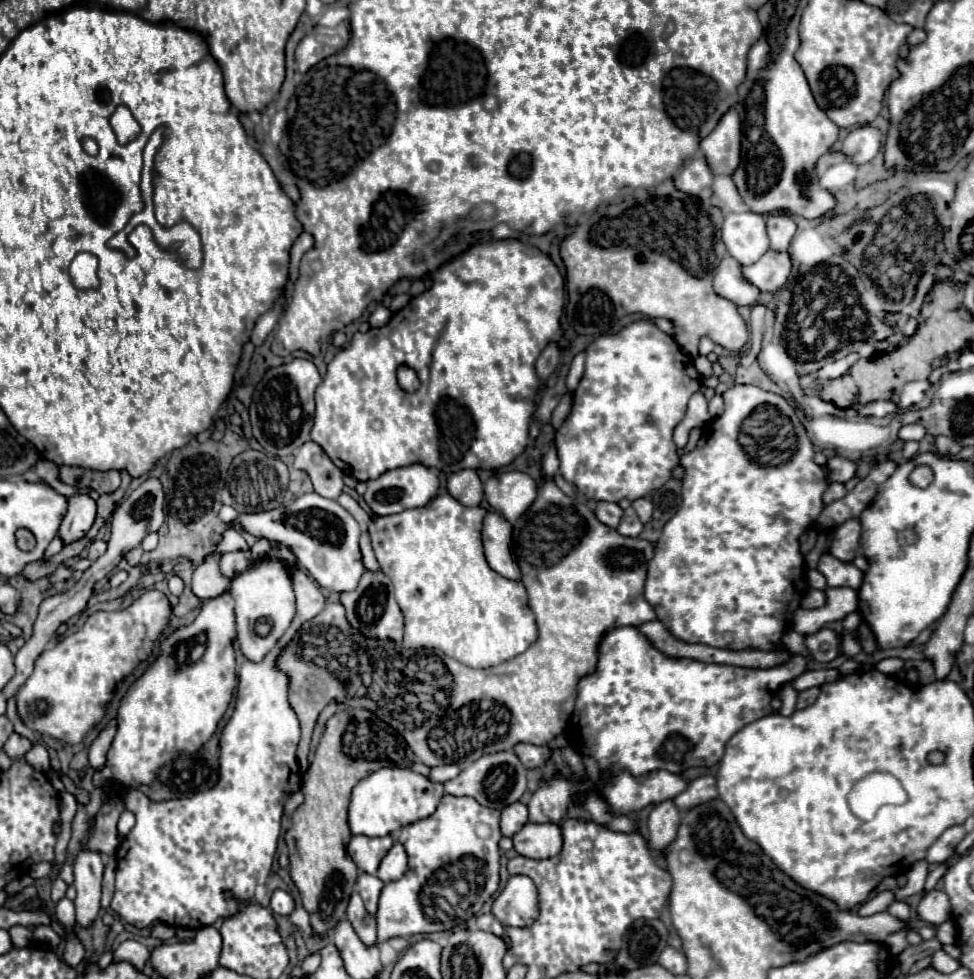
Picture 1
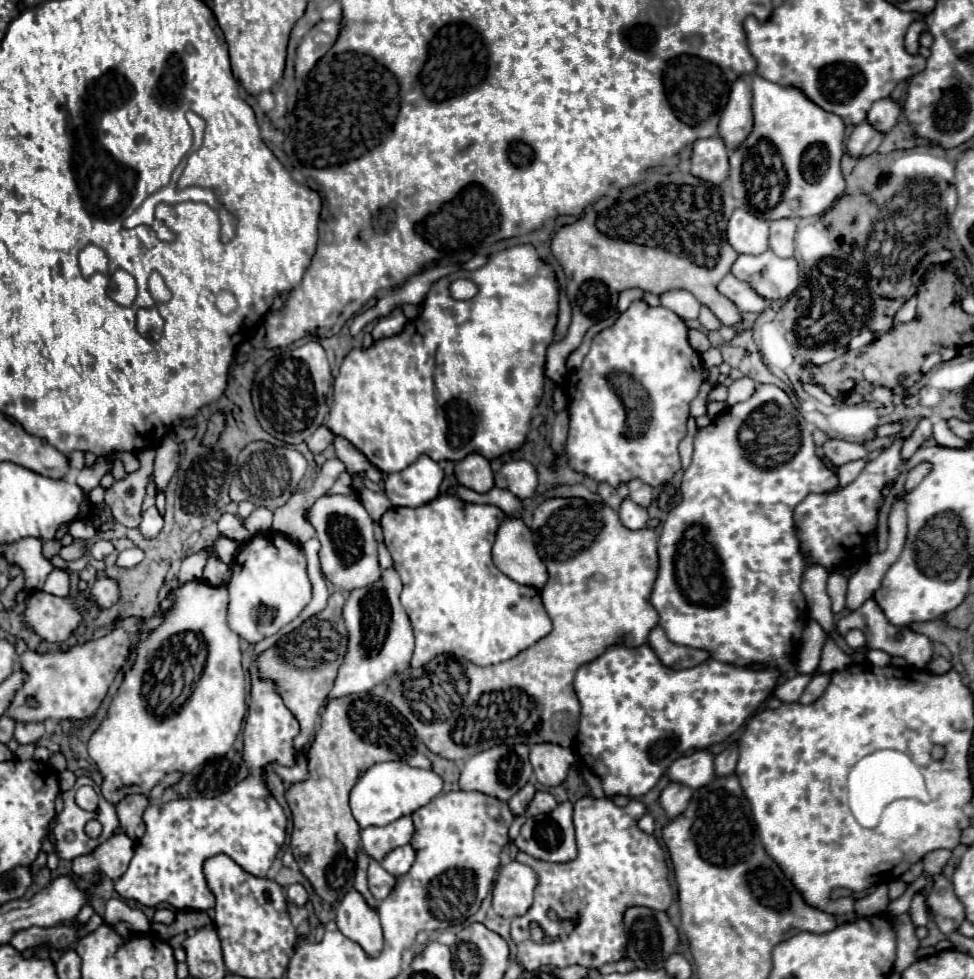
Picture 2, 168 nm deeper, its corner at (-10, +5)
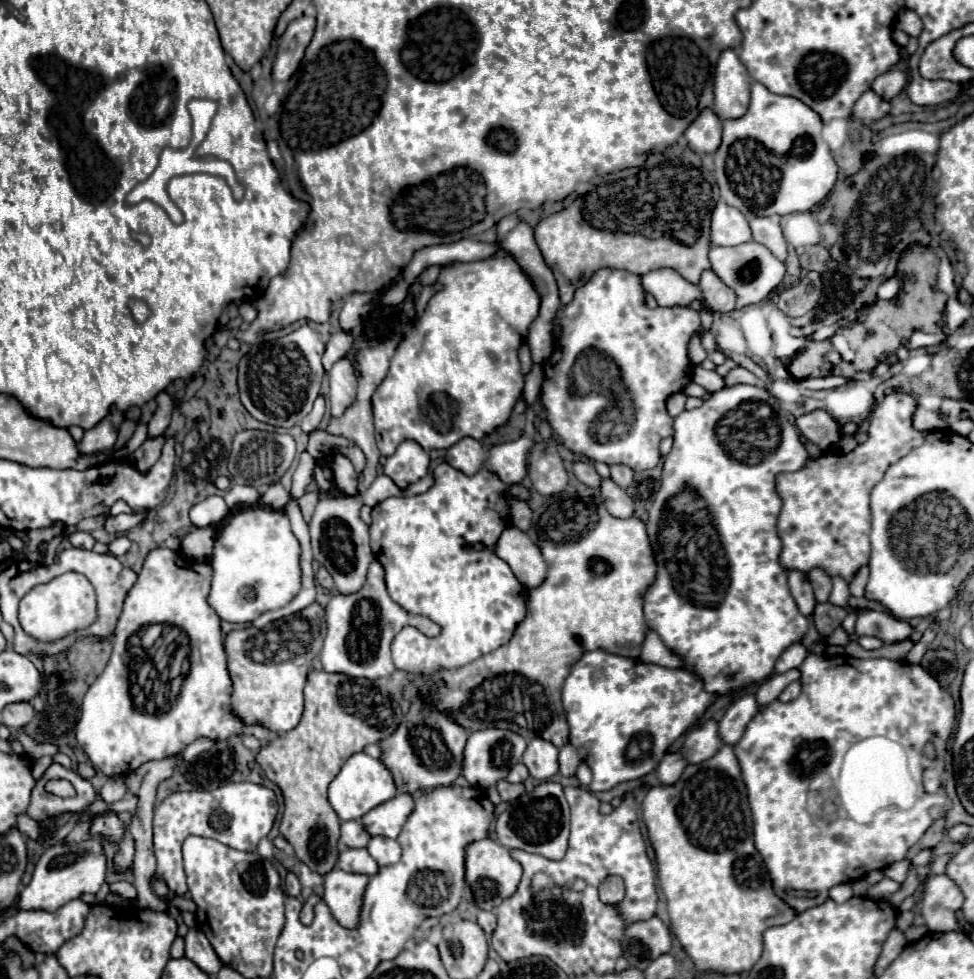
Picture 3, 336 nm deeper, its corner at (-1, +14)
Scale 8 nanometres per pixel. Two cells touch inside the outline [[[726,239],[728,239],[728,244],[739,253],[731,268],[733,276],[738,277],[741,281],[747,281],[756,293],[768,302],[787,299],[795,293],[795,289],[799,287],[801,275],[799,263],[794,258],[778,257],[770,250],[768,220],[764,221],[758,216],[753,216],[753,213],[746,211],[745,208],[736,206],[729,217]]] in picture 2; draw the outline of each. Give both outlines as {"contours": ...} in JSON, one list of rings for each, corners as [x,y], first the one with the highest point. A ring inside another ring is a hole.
{"contours":[[[[736,206],[729,217],[726,239],[739,254],[761,255],[769,248],[769,221]]],[[[770,248],[756,256],[739,254],[731,272],[747,281],[768,302],[792,296],[801,275],[796,259],[778,257]]]]}

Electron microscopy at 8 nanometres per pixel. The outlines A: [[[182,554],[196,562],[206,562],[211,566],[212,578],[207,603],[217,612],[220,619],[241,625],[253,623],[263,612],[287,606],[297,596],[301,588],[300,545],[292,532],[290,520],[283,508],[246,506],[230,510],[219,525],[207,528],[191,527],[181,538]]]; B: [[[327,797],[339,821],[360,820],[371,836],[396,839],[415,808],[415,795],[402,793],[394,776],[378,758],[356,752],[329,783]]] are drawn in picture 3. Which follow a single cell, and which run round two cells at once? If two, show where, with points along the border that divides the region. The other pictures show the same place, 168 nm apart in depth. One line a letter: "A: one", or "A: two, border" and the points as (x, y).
A: two, border (216, 528), (212, 552), (208, 557), (208, 561)
B: two, border (399, 790), (392, 798), (372, 807), (359, 819)

